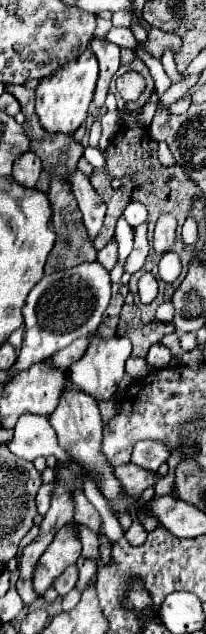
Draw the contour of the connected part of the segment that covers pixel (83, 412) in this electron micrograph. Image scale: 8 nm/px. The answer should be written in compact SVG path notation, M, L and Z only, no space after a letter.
M65 384L65 392L61 394L61 400L59 400L55 412L49 416L49 422L57 432L59 446L65 448L67 452L71 452L81 462L81 466L85 466L85 470L93 472L93 480L99 484L105 498L111 500L117 506L117 510L129 512L135 502L123 496L121 484L117 482L117 478L113 478L113 466L109 466L101 458L99 444L101 444L101 434L103 434L103 422L101 422L101 414L97 408L97 400L83 394L81 390L71 390L71 384Z

